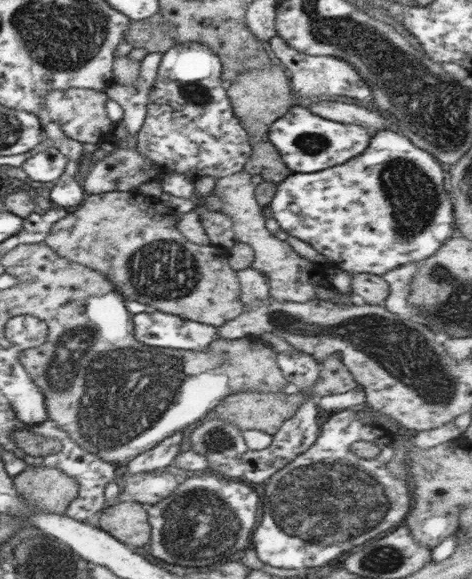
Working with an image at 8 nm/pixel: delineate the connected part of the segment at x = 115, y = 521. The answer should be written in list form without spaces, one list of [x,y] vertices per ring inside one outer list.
[[[129,498],[100,511],[97,527],[130,548],[139,548],[149,542],[151,531],[147,506]]]

